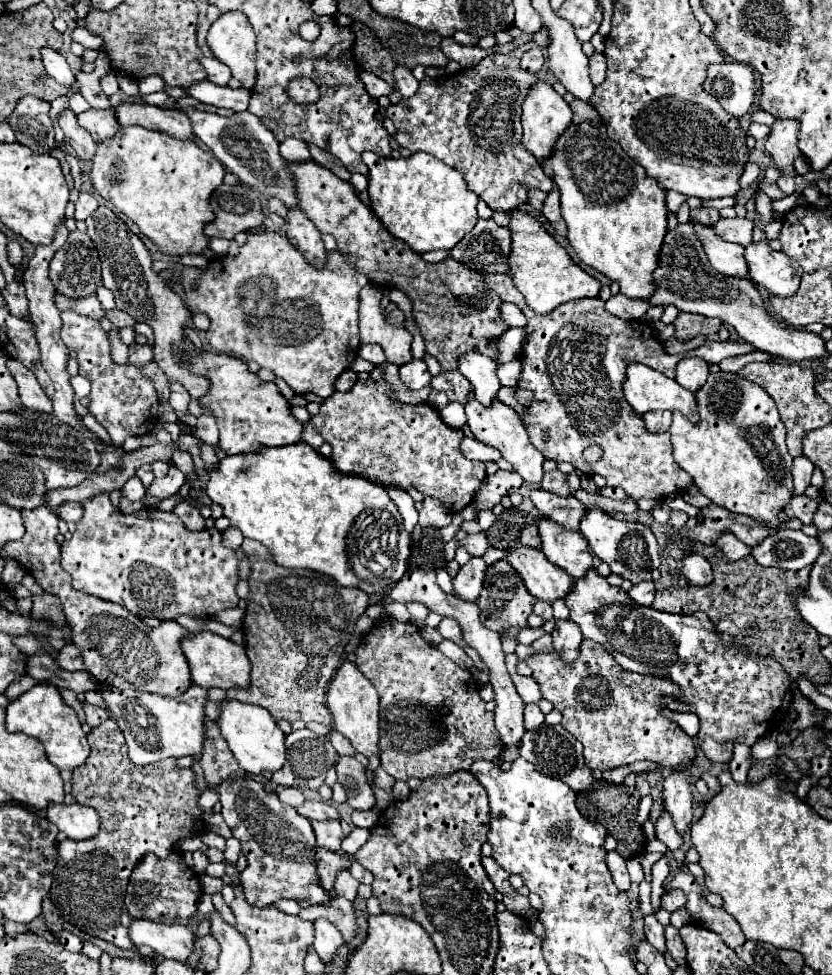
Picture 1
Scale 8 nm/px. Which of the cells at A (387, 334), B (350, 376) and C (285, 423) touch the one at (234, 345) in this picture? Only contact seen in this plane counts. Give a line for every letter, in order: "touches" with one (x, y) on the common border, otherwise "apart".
A: touches (358, 311)
B: touches (338, 377)
C: touches (230, 355)

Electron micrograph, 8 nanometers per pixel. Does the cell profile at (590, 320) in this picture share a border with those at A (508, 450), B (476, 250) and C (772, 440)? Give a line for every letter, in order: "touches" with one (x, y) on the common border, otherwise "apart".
A: touches (529, 437)
B: touches (497, 273)
C: touches (675, 460)

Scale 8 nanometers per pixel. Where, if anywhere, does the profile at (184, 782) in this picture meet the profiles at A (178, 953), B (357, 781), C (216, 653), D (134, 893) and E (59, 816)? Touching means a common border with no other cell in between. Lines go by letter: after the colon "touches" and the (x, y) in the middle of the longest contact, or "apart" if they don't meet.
A: touches (128, 933)
B: apart
C: apart
D: touches (128, 881)
E: touches (98, 818)

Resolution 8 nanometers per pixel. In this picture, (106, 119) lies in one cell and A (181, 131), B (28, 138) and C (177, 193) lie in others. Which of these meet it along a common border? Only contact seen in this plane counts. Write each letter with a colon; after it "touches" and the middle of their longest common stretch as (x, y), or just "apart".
A: touches (115, 117)
B: apart
C: touches (110, 137)

